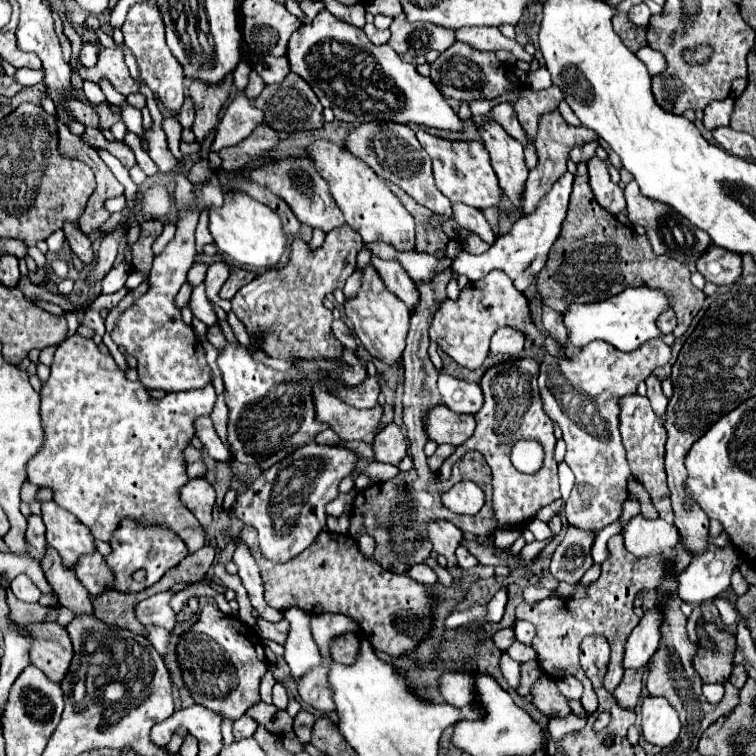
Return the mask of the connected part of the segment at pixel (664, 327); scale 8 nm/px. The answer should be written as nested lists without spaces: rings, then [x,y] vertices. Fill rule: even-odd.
[[[670,309],[668,313],[662,313],[662,315],[656,319],[656,325],[658,325],[660,333],[664,333],[664,335],[672,333],[672,331],[674,331],[674,327],[676,327],[676,317],[674,317],[672,309]]]

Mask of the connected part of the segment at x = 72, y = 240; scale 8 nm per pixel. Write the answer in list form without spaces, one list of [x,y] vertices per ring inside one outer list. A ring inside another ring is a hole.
[[[64,223],[64,231],[66,231],[66,239],[68,239],[72,251],[76,253],[76,257],[84,265],[90,265],[94,261],[94,253],[92,253],[90,239],[80,231],[80,227],[76,223]]]

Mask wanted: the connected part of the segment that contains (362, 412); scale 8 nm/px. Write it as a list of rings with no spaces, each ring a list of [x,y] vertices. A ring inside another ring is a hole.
[[[320,389],[314,391],[314,405],[316,405],[318,419],[324,423],[330,423],[332,431],[336,431],[340,439],[344,441],[360,439],[366,443],[374,441],[374,435],[378,431],[380,417],[382,417],[380,405],[372,409],[356,409]]]

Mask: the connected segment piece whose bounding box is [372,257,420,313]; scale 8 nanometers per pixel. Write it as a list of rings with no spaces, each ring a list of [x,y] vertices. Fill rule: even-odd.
[[[372,257],[372,265],[378,271],[378,275],[382,277],[386,289],[390,293],[396,293],[396,297],[400,297],[400,301],[404,301],[404,305],[412,313],[412,309],[416,309],[416,305],[418,305],[420,293],[418,293],[414,281],[408,279],[402,265],[398,261],[384,261],[380,257]]]

